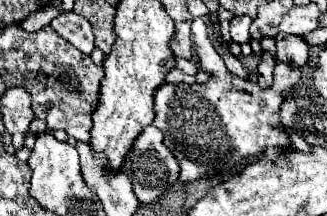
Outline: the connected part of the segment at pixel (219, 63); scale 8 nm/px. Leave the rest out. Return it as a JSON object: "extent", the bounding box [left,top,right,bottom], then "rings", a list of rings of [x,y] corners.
{"extent":[154,17,302,183],"rings":[[[196,17],[192,23],[192,39],[196,43],[196,55],[202,71],[210,73],[210,79],[202,85],[170,85],[164,83],[156,89],[154,93],[154,127],[158,127],[164,133],[164,145],[174,153],[174,157],[180,163],[180,181],[184,183],[194,183],[200,179],[220,179],[224,167],[234,167],[236,165],[236,155],[238,157],[262,157],[266,147],[276,147],[276,149],[286,149],[292,145],[290,135],[282,129],[280,123],[280,105],[284,101],[284,91],[292,89],[300,81],[302,69],[294,63],[276,63],[274,67],[274,85],[268,89],[260,89],[254,81],[250,79],[240,79],[234,73],[230,73],[224,67],[222,57],[218,51],[212,47],[208,39],[208,27],[206,23]]]}

